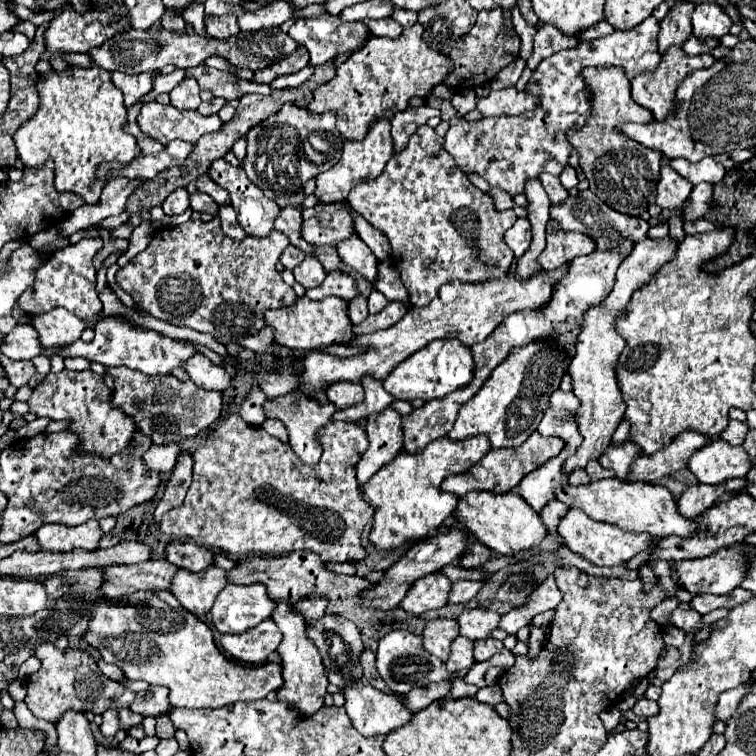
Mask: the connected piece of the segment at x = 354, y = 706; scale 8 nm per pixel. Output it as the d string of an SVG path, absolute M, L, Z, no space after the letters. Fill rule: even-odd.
M355 682L345 688L345 710L353 726L367 738L387 736L411 722L413 714L393 694L385 694L367 682Z

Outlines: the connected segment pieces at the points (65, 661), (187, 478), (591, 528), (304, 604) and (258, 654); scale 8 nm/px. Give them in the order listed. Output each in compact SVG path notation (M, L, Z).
M43 642L33 648L33 656L41 660L41 668L29 678L25 704L37 718L57 724L59 716L63 716L67 710L103 714L109 708L129 708L131 700L135 700L135 692L129 692L121 682L107 678L99 670L95 658L87 652L75 648L59 650L53 642Z
M183 454L177 462L177 466L173 468L173 476L167 482L167 490L161 498L161 502L155 508L155 522L159 524L159 520L163 518L165 512L169 512L171 508L177 508L179 504L183 504L185 500L185 492L191 484L191 466L193 466L193 458L189 454Z
M569 508L567 514L561 516L557 530L559 530L559 536L563 538L563 542L575 554L585 556L587 560L591 560L593 564L599 564L599 566L615 566L615 564L629 561L635 554L643 552L649 546L649 542L653 540L653 536L647 536L645 532L637 534L637 532L615 528L613 524L607 524L607 522L595 522L595 520L587 518L579 508Z
M309 596L305 600L299 600L295 604L295 610L309 622L309 620L317 620L319 616L325 614L327 608L327 600L321 596Z
M271 618L243 634L221 634L223 650L233 660L245 664L267 662L267 656L277 650L279 642L281 642L281 632Z

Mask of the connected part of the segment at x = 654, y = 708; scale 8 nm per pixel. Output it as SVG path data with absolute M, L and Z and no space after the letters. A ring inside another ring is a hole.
M639 698L631 710L633 710L637 716L643 716L643 718L651 718L651 716L655 716L655 714L659 712L659 706L657 706L657 702L653 702L653 700L647 700L647 698Z

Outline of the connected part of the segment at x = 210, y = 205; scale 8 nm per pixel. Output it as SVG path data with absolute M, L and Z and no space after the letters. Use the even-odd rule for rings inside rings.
M195 192L189 200L191 200L191 208L197 212L207 212L211 216L217 216L219 212L219 206L213 200L209 200L209 196L203 192Z

